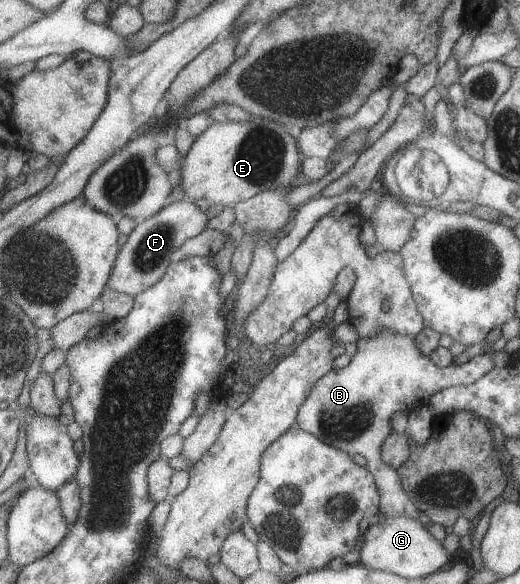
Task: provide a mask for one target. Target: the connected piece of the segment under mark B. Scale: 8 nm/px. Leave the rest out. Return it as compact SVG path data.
M387 328L373 338L360 338L357 344L359 352L345 368L333 370L317 382L300 410L297 426L349 455L364 457L364 467L373 474L381 496L379 513L384 518L419 520L421 511L403 488L398 470L387 465L383 457L385 440L394 432L393 414L413 406L428 406L437 392L447 388L479 382L489 374L491 354L475 356L461 366L441 368L419 348L415 337L395 334Z

